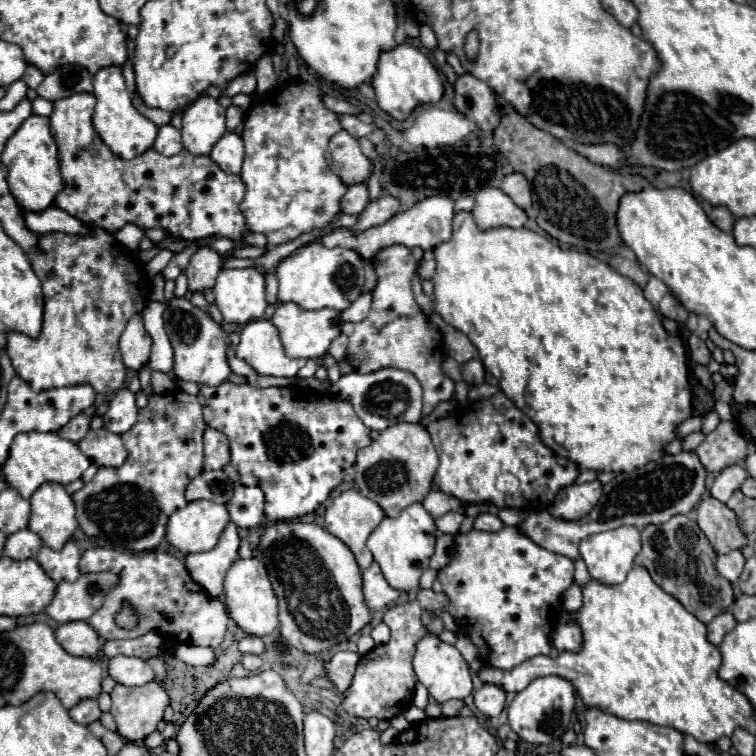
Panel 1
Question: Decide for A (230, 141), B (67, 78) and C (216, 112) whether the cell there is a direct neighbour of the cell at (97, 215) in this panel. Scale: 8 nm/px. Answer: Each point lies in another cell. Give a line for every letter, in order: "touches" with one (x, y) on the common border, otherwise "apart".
A: touches (220, 167)
B: touches (67, 97)
C: touches (195, 154)

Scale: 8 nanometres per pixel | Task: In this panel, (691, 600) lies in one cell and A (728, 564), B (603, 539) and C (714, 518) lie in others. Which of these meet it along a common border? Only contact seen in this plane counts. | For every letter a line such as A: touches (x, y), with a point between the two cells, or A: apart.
A: touches (720, 574)
B: touches (640, 548)
C: touches (705, 535)

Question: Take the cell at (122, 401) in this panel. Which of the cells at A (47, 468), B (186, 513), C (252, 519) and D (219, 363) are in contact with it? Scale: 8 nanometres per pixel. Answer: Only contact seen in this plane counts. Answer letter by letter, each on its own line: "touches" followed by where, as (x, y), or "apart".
A: apart
B: apart
C: apart
D: apart

